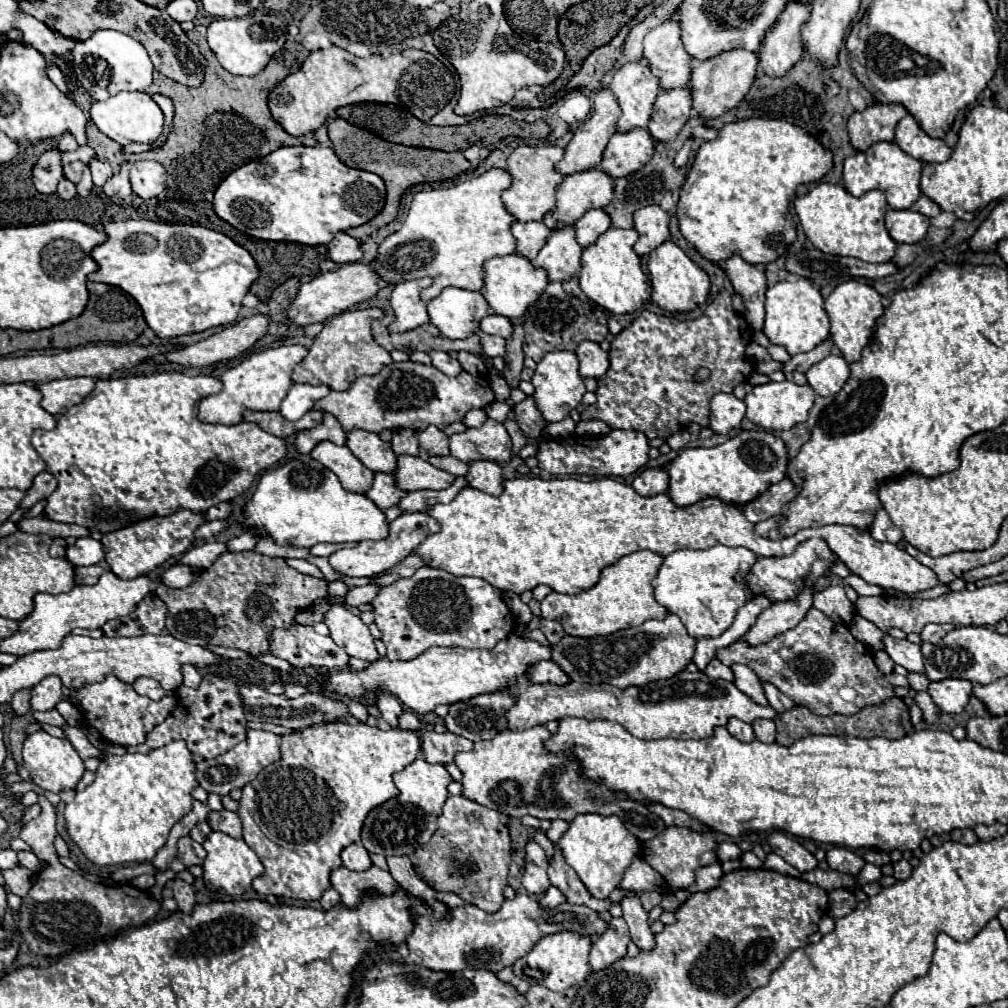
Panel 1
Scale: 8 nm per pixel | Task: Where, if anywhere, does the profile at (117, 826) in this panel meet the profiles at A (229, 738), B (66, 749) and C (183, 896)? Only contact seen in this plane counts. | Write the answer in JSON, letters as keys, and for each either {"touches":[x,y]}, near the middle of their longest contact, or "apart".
{"A":{"touches":[163,746]},"B":{"touches":[75,748]},"C":"apart"}

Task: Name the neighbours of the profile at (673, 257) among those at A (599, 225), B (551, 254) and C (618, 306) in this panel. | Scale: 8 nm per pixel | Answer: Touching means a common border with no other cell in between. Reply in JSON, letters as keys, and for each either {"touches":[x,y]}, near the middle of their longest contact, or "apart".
{"A":"apart","B":"apart","C":{"touches":[648,283]}}

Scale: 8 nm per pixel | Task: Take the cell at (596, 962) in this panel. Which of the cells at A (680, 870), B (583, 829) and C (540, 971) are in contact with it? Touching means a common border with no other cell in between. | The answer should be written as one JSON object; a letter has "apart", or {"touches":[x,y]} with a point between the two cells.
{"A":"apart","B":"apart","C":{"touches":[588,956]}}

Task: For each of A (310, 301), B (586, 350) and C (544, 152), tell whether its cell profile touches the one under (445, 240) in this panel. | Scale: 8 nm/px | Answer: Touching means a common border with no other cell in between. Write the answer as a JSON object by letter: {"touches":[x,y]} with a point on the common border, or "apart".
{"A":{"touches":[375,274]},"B":"apart","C":{"touches":[502,194]}}

